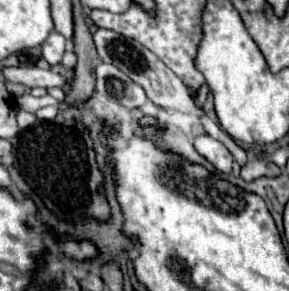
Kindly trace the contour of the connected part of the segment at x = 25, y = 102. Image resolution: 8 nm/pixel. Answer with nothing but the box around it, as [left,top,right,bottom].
[17,95,59,113]

